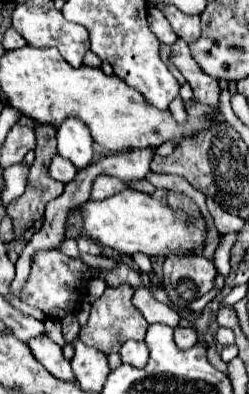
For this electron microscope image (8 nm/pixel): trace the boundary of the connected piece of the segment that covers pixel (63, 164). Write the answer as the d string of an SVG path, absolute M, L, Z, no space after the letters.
M56 155L50 163L50 177L56 179L56 181L62 181L62 183L70 183L76 179L76 173L78 169L68 161L68 159L62 159L60 155Z

